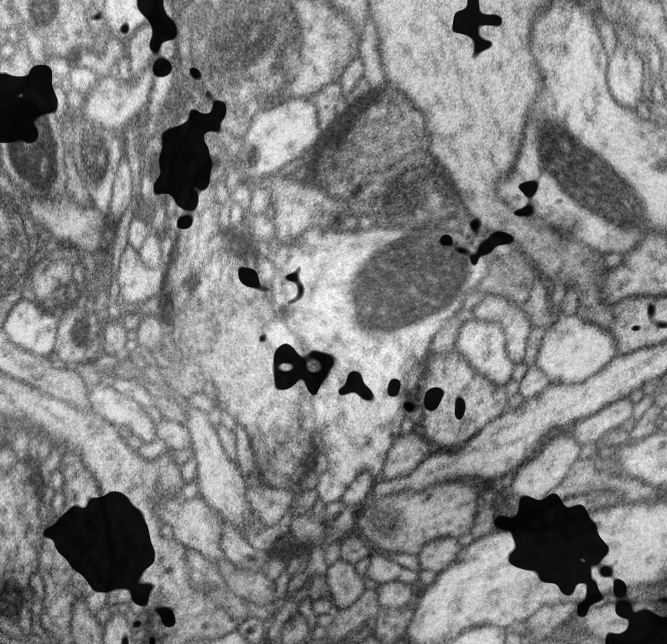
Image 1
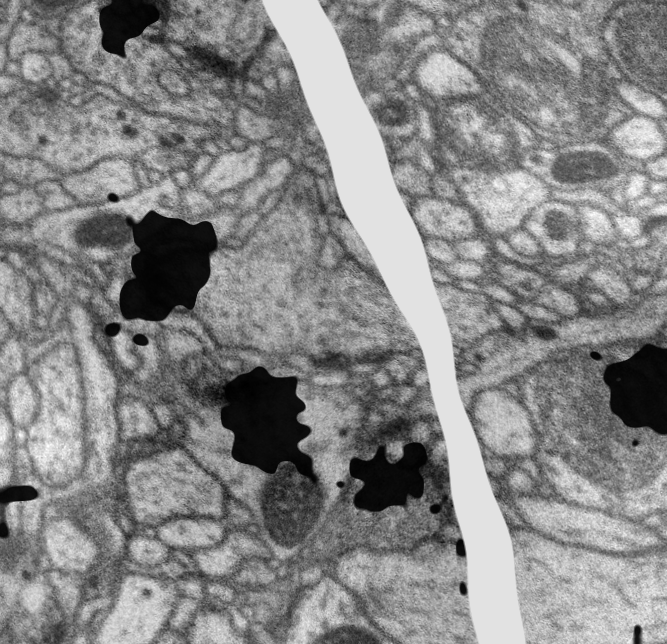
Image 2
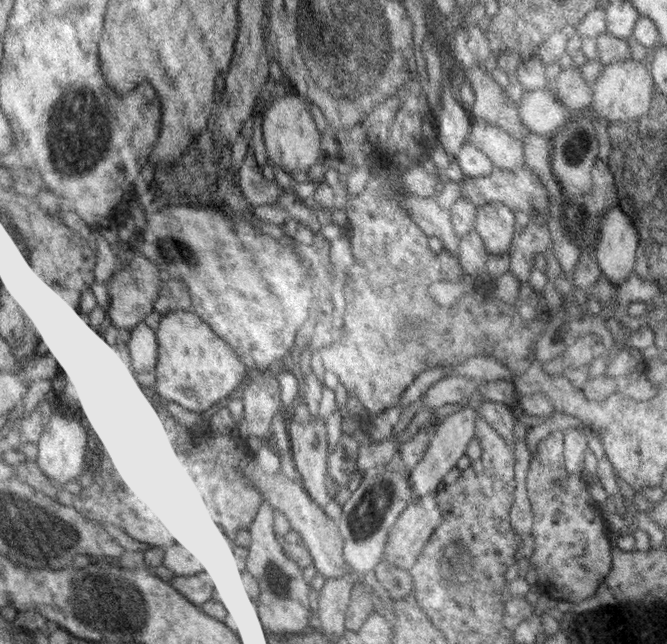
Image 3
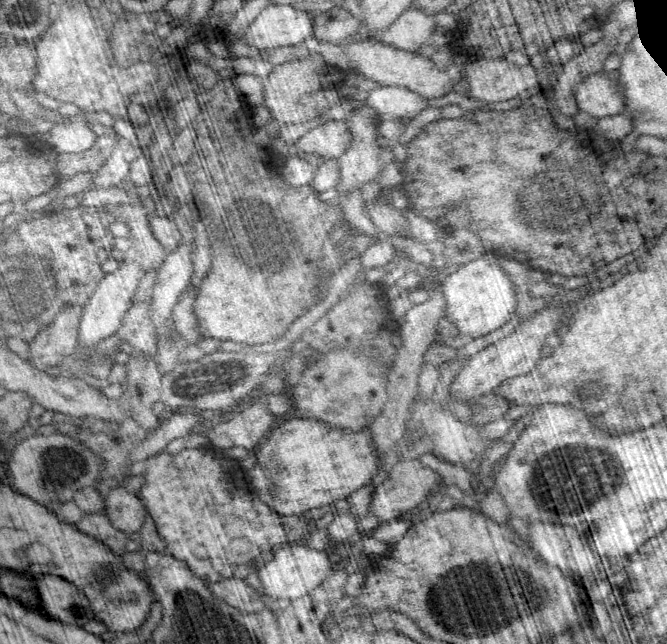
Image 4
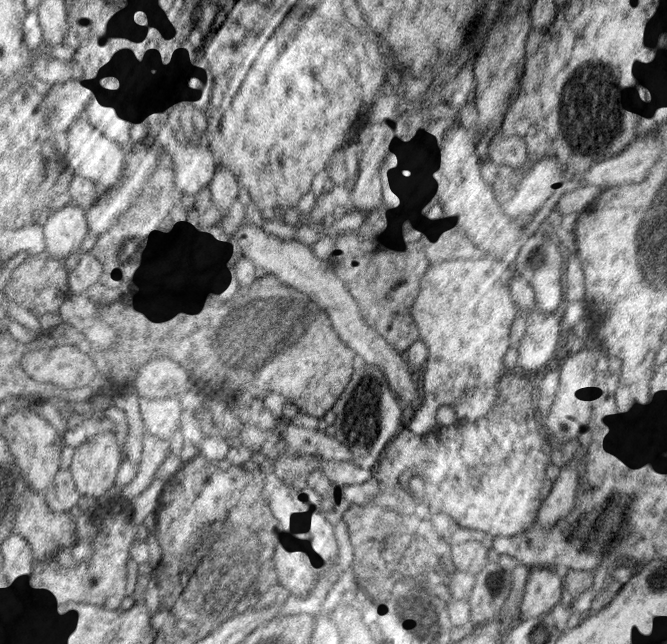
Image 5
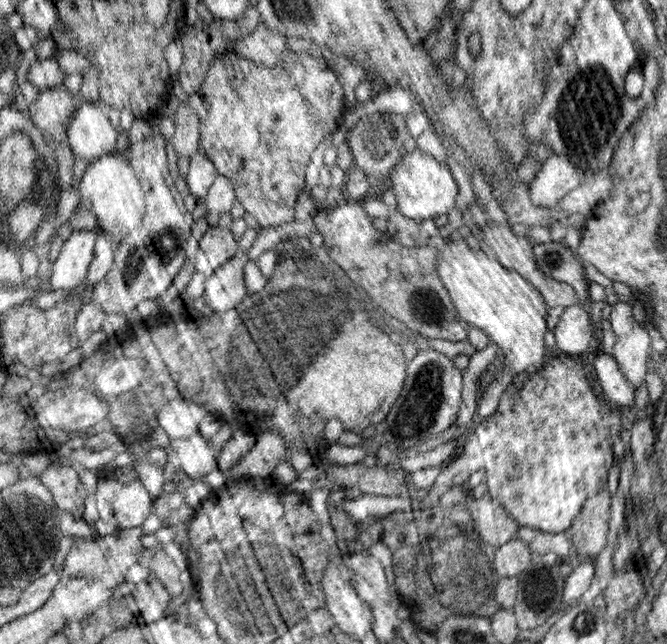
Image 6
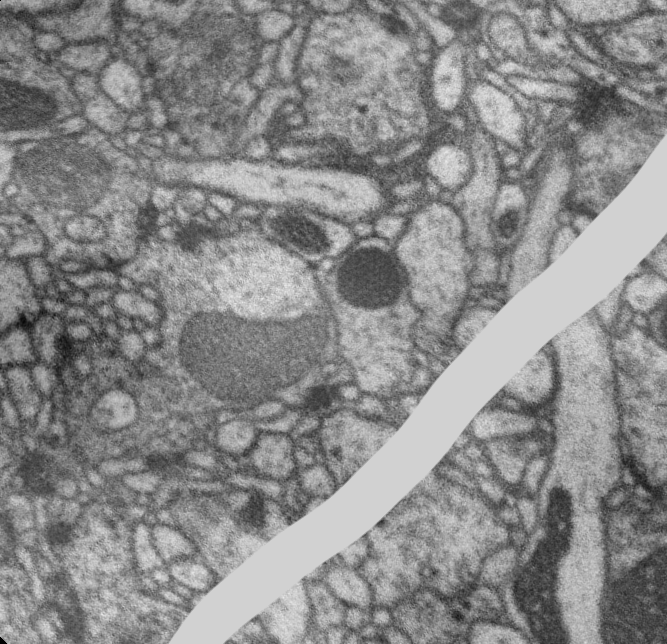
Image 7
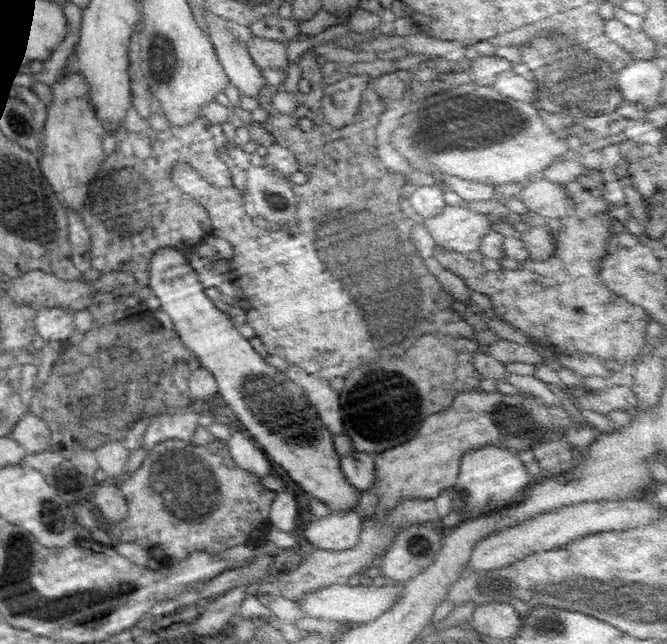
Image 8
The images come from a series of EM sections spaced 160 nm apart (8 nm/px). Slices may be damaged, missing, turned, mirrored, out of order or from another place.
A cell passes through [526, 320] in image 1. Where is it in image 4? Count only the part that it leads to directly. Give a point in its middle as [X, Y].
[409, 483]

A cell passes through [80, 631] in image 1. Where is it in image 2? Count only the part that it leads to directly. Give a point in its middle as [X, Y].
[25, 36]

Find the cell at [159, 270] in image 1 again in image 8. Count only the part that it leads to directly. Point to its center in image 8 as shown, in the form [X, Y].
[460, 229]

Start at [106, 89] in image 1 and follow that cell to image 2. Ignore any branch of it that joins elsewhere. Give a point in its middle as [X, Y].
[593, 222]

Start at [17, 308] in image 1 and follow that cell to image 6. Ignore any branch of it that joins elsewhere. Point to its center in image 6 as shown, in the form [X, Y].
[71, 266]

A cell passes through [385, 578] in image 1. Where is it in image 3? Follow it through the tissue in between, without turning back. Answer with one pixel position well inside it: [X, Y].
[197, 589]

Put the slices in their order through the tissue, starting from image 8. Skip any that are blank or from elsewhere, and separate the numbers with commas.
8, 7, 6, 5, 4, 3, 2, 1

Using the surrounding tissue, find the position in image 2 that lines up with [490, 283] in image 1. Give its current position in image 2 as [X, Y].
[254, 547]

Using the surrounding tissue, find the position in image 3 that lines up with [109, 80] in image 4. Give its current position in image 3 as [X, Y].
[622, 411]

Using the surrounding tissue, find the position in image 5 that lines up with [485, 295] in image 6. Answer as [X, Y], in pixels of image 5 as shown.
[448, 293]

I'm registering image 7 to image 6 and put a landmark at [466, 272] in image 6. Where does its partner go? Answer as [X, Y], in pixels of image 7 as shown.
[433, 270]

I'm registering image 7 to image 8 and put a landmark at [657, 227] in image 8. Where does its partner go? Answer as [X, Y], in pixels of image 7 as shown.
[397, 643]

